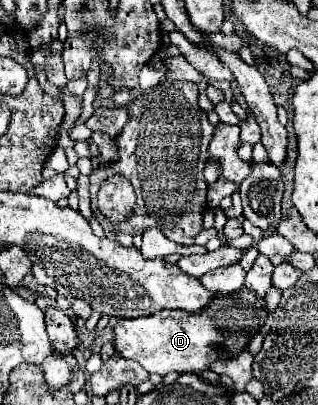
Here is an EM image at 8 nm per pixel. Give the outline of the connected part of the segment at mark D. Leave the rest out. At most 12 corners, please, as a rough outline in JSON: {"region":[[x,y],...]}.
{"region":[[240,288],[196,314],[120,320],[114,346],[148,372],[200,374],[244,352],[266,298]]}

